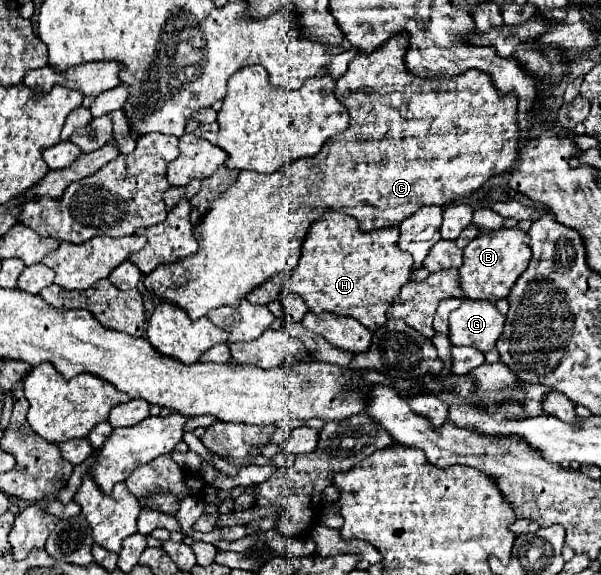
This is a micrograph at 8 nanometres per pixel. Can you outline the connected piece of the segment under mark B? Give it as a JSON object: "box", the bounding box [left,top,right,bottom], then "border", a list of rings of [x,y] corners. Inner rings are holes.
{"box":[459,229,531,301],"border":[[[497,229],[493,233],[481,233],[477,239],[473,239],[465,247],[463,265],[459,267],[459,281],[465,299],[485,299],[485,301],[499,301],[507,299],[511,293],[515,281],[521,277],[521,273],[527,269],[531,261],[531,247],[529,247],[529,235],[515,229]]]}

